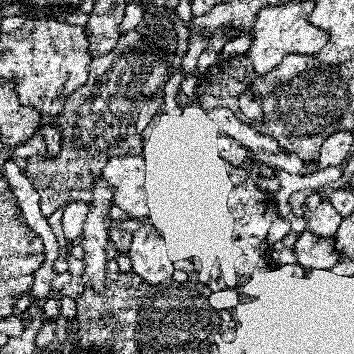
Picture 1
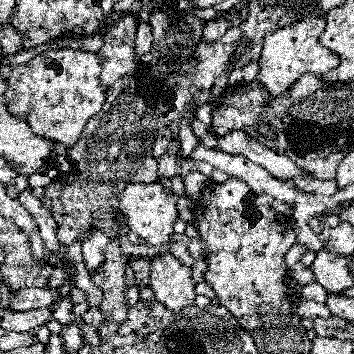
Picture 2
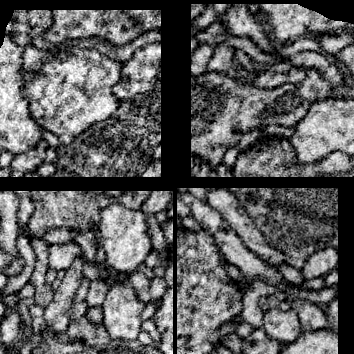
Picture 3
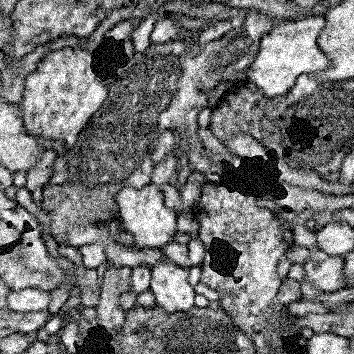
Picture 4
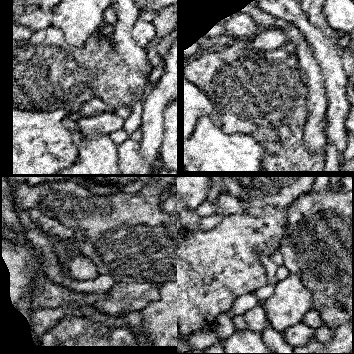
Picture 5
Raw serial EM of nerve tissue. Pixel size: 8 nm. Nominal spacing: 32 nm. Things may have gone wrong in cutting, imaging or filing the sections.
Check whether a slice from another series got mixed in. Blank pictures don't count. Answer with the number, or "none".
none

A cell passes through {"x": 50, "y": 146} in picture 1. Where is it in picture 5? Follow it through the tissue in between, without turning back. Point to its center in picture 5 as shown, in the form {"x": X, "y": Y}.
{"x": 90, "y": 108}

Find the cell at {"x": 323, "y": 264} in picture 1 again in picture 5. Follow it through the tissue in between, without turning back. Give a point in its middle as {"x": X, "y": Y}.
{"x": 192, "y": 188}

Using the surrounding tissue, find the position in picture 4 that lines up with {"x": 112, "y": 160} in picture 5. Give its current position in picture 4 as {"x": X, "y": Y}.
{"x": 3, "y": 159}

